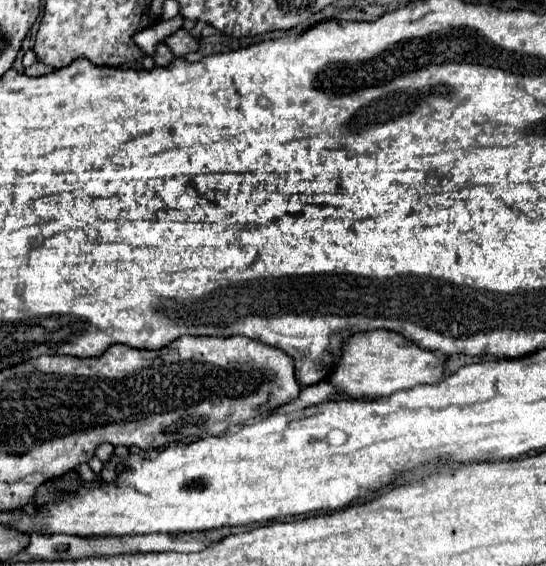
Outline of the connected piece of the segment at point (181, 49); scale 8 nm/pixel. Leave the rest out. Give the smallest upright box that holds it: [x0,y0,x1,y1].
[166,28,198,58]

